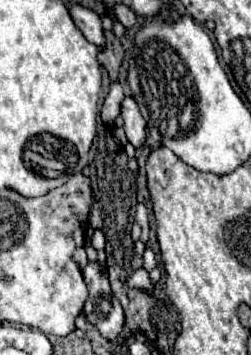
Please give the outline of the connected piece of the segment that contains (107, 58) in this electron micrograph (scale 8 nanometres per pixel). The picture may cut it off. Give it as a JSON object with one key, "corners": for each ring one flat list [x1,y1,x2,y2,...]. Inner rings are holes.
{"corners":[[104,32,104,36,106,36,106,44,98,52,98,62,108,70,110,80,116,80,120,64,122,64,124,48,122,48,120,40,114,36,114,32]]}

